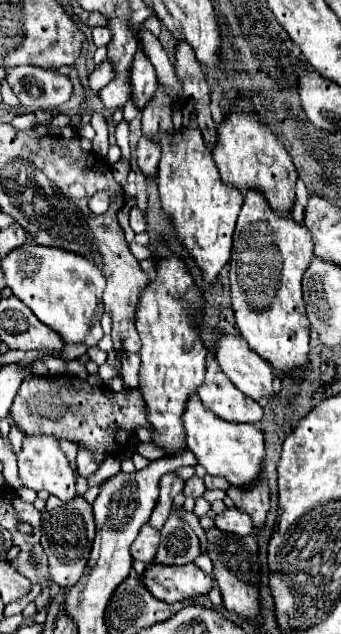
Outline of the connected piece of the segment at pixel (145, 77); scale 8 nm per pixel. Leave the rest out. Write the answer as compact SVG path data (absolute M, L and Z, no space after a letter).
M139 46L133 66L131 66L131 82L133 82L133 98L143 108L149 98L155 94L157 88L157 78L155 78L155 68L151 66L151 60L145 56L143 46Z

